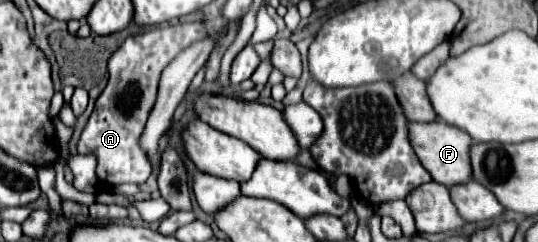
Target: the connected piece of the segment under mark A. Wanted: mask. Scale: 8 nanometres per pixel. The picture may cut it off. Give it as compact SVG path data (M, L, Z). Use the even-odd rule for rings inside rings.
M182 23L154 29L148 33L128 37L108 61L108 85L96 101L96 107L80 135L77 152L81 155L94 153L97 158L96 176L100 183L116 187L120 183L142 185L150 173L152 165L138 147L138 137L144 131L146 119L156 103L158 81L162 69L186 47L208 37L204 23Z

